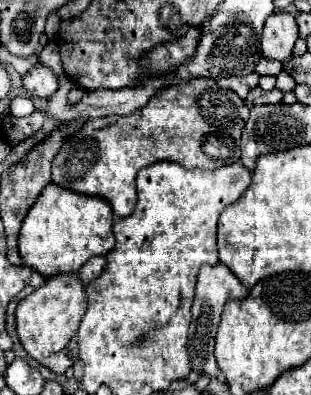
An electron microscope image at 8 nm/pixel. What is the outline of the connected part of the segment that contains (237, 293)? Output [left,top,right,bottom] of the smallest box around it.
[188,264,248,376]

